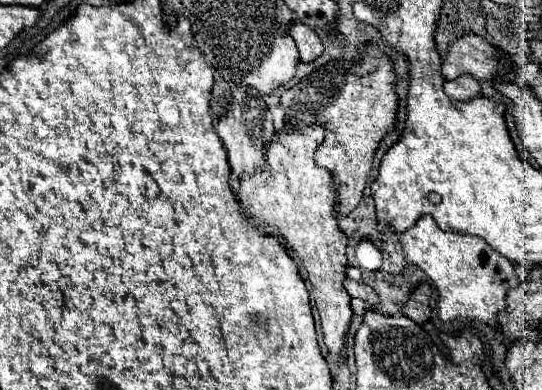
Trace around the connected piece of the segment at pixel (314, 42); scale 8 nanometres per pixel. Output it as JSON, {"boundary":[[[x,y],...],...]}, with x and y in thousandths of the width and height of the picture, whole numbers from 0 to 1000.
{"boundary":[[[541,54],[533,79],[541,85],[541,100],[548,110],[548,131],[552,131],[555,156],[574,162],[596,136],[596,105],[570,64],[559,64],[555,54]]]}

